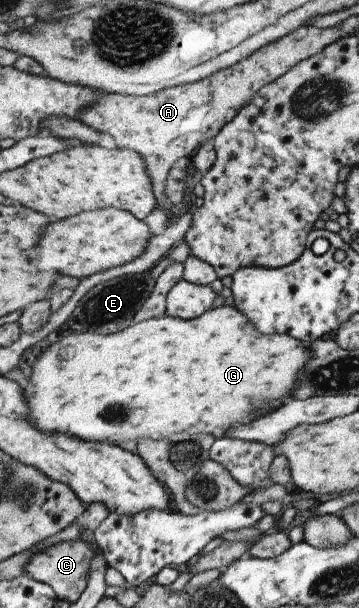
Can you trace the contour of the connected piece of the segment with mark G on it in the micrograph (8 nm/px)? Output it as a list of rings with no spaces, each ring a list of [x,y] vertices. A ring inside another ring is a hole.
[[[228,305],[194,320],[167,314],[110,336],[72,334],[54,344],[34,364],[30,378],[34,388],[26,390],[30,420],[42,432],[64,432],[88,442],[118,445],[144,438],[164,440],[185,432],[222,434],[240,424],[250,424],[290,401],[298,372],[312,358],[308,348],[290,334],[263,334],[244,312]]]

